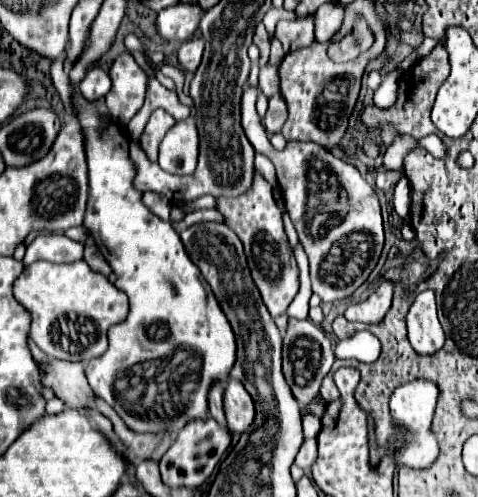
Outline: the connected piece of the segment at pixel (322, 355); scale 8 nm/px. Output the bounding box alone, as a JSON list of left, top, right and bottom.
[283,319,335,403]

